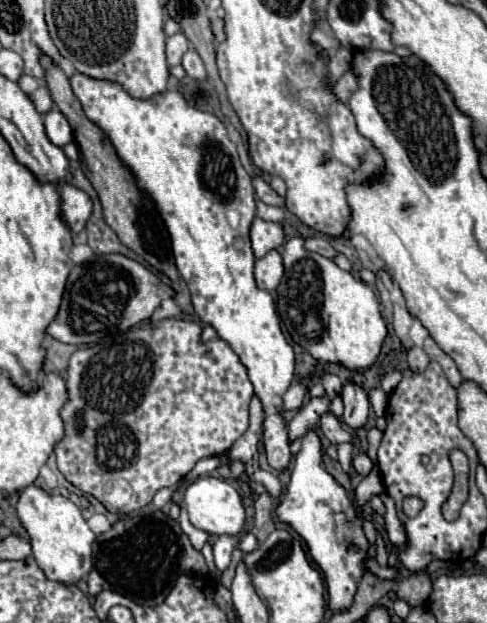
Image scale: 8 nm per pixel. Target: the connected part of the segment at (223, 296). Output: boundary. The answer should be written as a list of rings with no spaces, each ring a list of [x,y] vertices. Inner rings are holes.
[[[75,74],[71,78],[71,86],[75,96],[83,104],[85,114],[111,138],[123,164],[133,170],[137,184],[145,188],[157,204],[157,210],[163,216],[165,226],[171,234],[177,270],[189,286],[193,308],[201,322],[211,324],[217,330],[217,336],[225,340],[245,364],[249,380],[255,386],[255,394],[261,398],[265,408],[263,442],[267,460],[275,470],[283,470],[291,462],[291,452],[285,422],[281,418],[279,408],[281,396],[293,380],[295,356],[293,348],[287,344],[281,332],[273,296],[265,290],[259,290],[253,278],[255,256],[249,242],[249,226],[255,218],[257,206],[251,176],[241,166],[235,144],[229,140],[229,134],[217,116],[191,108],[179,92],[165,92],[151,100],[135,100],[119,84],[93,80],[83,74]]]

